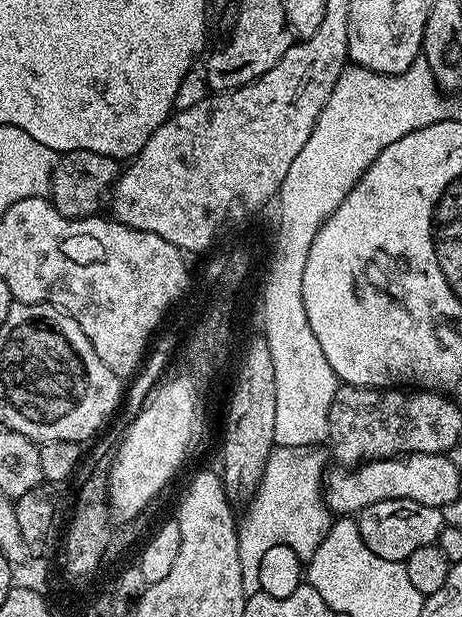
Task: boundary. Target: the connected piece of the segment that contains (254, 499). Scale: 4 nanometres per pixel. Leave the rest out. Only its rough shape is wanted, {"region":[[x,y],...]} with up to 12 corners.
{"region":[[322,446],[276,447],[238,524],[241,585],[261,557],[303,561],[333,522]]}

